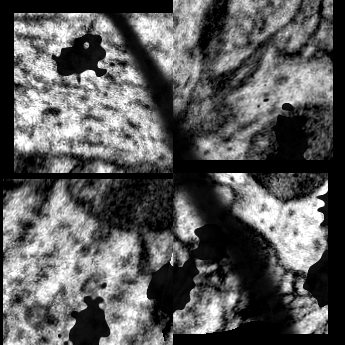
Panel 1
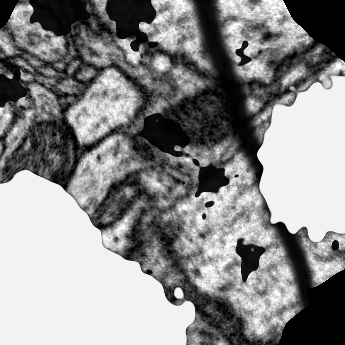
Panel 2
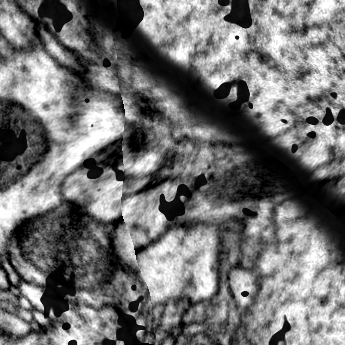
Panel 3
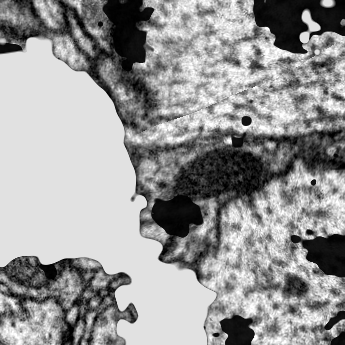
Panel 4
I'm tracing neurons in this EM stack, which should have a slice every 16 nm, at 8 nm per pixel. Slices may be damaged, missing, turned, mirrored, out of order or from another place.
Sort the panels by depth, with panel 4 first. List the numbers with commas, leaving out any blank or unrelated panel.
4, 3, 1, 2

